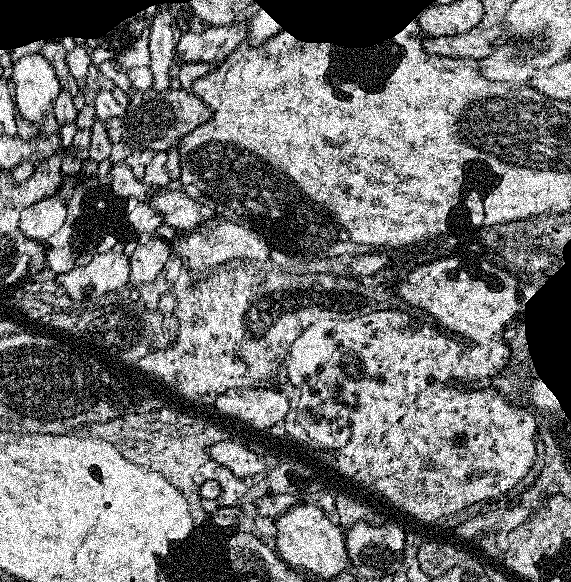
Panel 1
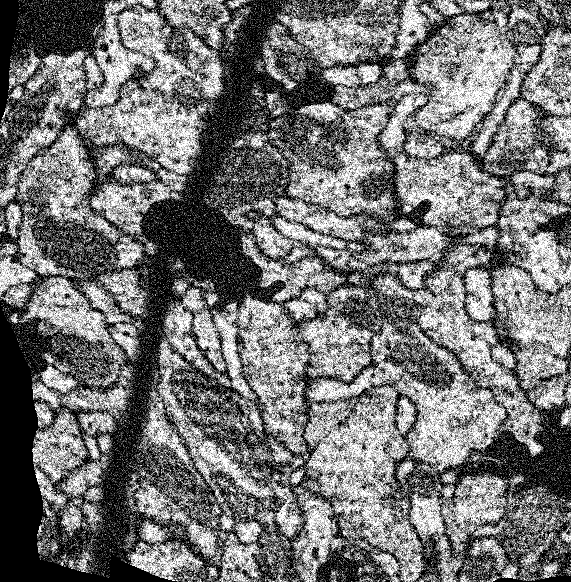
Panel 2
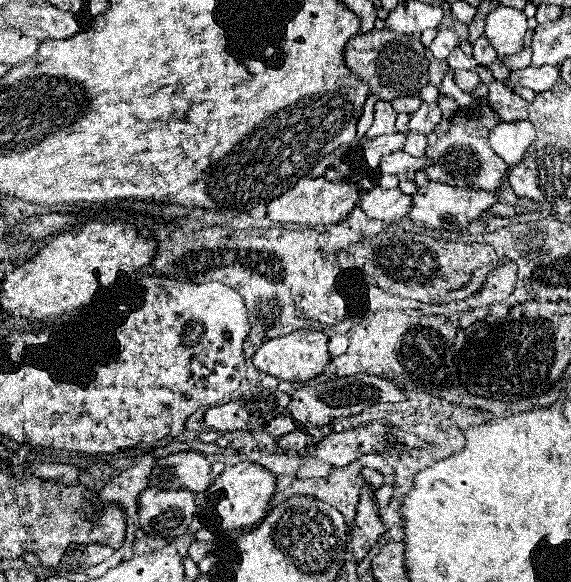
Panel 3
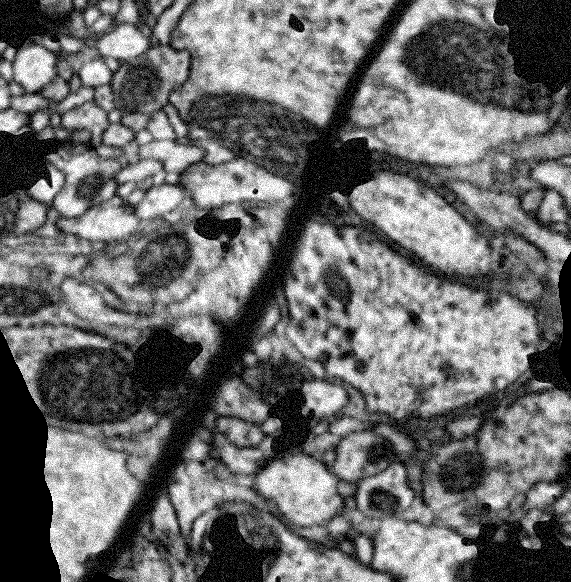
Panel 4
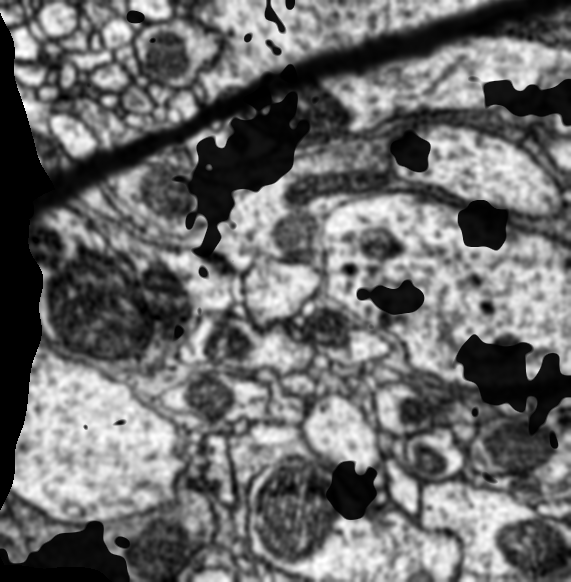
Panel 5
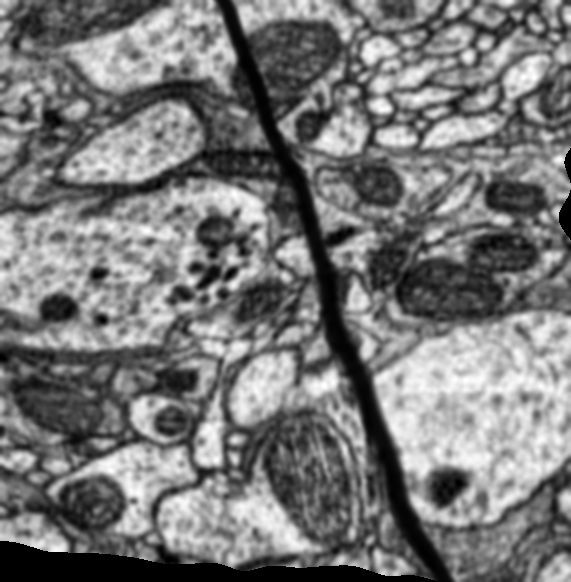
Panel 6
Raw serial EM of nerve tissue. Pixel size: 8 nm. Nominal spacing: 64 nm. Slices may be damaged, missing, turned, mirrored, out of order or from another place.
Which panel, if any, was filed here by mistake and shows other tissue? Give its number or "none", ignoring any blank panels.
2

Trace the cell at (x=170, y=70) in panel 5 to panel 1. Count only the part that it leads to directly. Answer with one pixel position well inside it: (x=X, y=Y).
(x=162, y=120)

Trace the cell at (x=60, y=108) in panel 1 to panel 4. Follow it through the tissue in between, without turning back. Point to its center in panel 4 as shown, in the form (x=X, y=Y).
(x=57, y=91)

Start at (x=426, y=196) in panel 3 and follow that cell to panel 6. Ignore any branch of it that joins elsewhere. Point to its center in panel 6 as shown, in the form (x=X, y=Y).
(x=455, y=129)

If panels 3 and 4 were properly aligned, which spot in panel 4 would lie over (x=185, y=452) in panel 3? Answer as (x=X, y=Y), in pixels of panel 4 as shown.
(x=363, y=432)

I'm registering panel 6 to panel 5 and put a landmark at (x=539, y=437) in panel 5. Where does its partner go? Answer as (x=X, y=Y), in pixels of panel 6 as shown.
(x=37, y=400)

